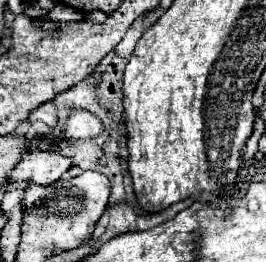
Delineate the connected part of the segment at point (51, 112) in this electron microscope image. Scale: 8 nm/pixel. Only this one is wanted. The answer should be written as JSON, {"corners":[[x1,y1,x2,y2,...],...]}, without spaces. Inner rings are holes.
{"corners":[[44,103,44,105,36,107,36,111,32,111,32,113,30,113,28,121,30,121,30,123,32,123,32,121,44,121,46,125,56,127,56,123,58,123,58,117,56,117,56,107,54,107,52,103]]}

